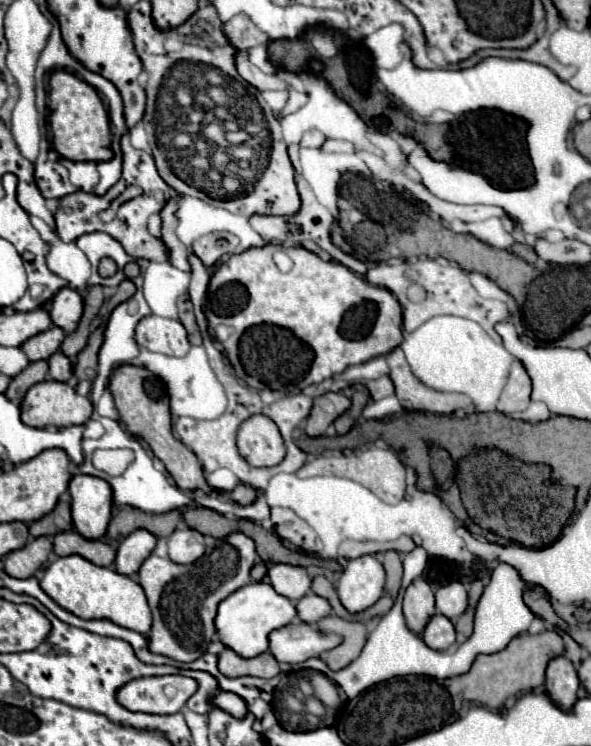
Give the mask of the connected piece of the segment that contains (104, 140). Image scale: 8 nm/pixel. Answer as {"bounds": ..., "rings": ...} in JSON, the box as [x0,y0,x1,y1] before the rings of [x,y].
{"bounds":[49,69,111,161],"rings":[[[63,69],[51,73],[49,91],[49,127],[53,131],[55,151],[69,161],[111,161],[111,127],[109,115],[97,91],[73,73]]]}

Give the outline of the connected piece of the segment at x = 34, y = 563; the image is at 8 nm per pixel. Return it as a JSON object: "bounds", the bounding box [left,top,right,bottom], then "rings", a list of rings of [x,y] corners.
{"bounds":[3,537,53,579],"rings":[[[37,537],[31,539],[23,549],[11,551],[3,557],[5,563],[5,571],[11,577],[19,577],[19,579],[27,579],[31,577],[51,555],[53,551],[53,543],[49,537]]]}

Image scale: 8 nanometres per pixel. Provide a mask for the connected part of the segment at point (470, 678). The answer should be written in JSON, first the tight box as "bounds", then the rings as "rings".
{"bounds":[445,631,563,709],"rings":[[[543,631],[539,635],[521,633],[503,651],[491,655],[479,655],[469,673],[445,679],[445,689],[451,693],[455,707],[461,701],[475,701],[489,709],[499,709],[509,697],[531,691],[545,681],[545,669],[551,657],[563,653],[563,639],[555,631]]]}

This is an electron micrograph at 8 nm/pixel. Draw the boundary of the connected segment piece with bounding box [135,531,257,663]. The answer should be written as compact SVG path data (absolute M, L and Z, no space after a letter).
M241 531L223 539L211 539L205 555L189 565L173 563L169 557L149 555L135 575L137 583L145 589L153 613L149 649L185 663L199 659L215 637L215 611L219 603L239 587L251 583L249 571L255 563L255 543Z

